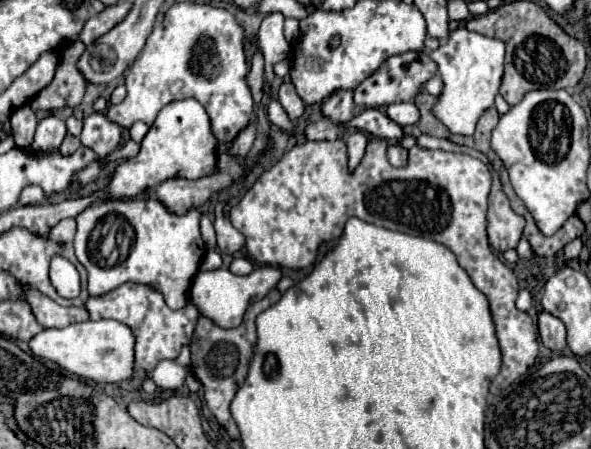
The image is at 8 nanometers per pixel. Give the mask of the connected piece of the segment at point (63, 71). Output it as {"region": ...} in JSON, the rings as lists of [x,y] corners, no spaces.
{"region":[[[71,42],[59,52],[59,64],[55,78],[29,102],[33,110],[59,110],[59,108],[75,108],[81,104],[87,92],[87,80],[77,68],[77,60],[85,52],[83,42]]]}

